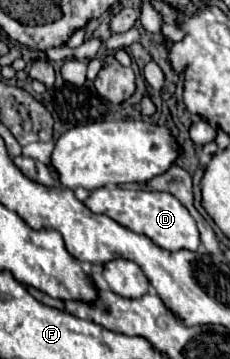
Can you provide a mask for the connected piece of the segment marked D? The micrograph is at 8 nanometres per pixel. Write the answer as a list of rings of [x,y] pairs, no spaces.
[[[101,187],[91,193],[91,197],[85,201],[87,207],[91,207],[93,213],[103,213],[117,221],[119,225],[147,235],[153,243],[167,251],[197,251],[201,245],[201,235],[197,229],[195,219],[187,211],[187,207],[175,199],[171,193],[157,193],[157,191],[131,191],[121,187]]]

